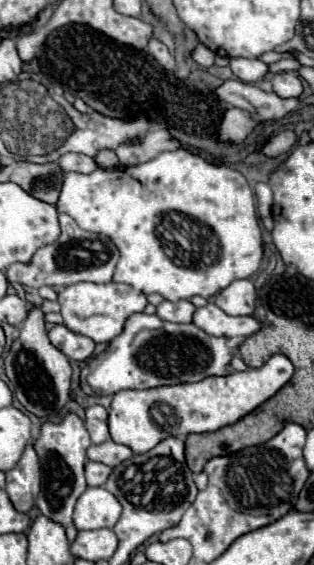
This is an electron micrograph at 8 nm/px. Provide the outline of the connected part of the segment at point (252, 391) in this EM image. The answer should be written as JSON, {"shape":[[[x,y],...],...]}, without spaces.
{"shape":[[[272,355],[260,369],[248,369],[244,373],[234,371],[226,377],[208,377],[198,383],[182,383],[170,387],[156,387],[146,391],[126,389],[118,391],[110,407],[110,435],[114,443],[126,445],[134,455],[142,455],[154,449],[168,437],[186,437],[190,433],[208,433],[220,427],[240,421],[252,413],[278,389],[282,389],[294,373],[294,367],[286,355]]]}

